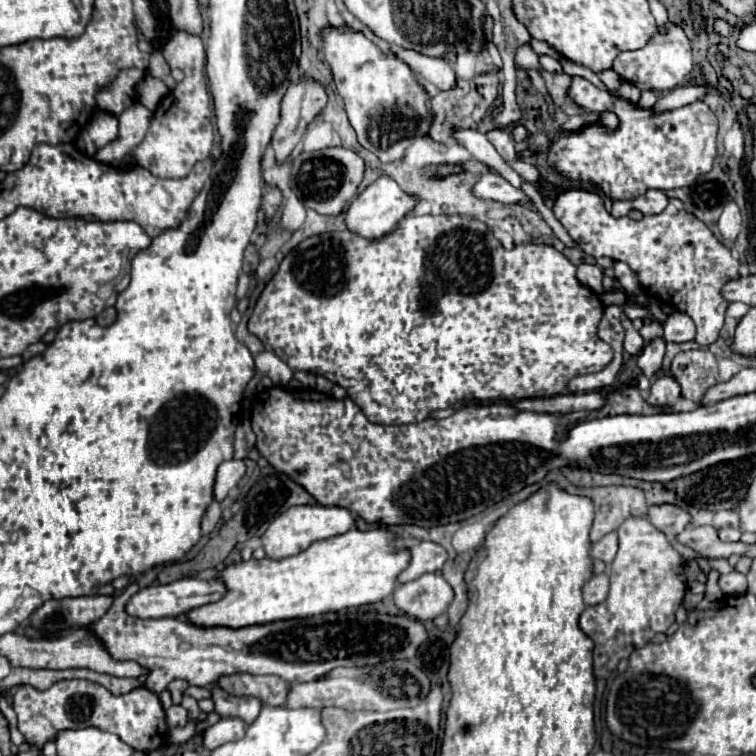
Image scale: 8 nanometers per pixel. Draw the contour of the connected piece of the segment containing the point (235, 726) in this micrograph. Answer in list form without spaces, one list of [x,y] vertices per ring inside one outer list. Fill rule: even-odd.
[[[227,718],[227,720],[219,720],[217,724],[213,724],[211,728],[205,730],[203,734],[203,746],[207,750],[215,750],[221,744],[239,740],[245,734],[245,724],[237,718]]]

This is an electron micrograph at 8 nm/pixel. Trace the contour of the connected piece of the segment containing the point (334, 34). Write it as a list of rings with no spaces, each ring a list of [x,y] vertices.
[[[327,28],[323,34],[325,34],[323,52],[333,70],[337,92],[341,94],[341,98],[345,102],[345,110],[347,110],[353,130],[357,132],[359,144],[363,148],[367,148],[369,152],[373,152],[381,162],[399,162],[403,158],[405,150],[413,144],[413,140],[421,138],[429,132],[431,116],[427,112],[427,104],[429,104],[427,92],[415,82],[415,78],[405,62],[401,62],[399,58],[387,58],[363,34],[339,30],[339,28]]]

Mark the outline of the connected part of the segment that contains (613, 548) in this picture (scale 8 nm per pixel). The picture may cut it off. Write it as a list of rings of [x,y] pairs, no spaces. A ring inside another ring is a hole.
[[[609,532],[591,548],[591,556],[597,560],[603,560],[605,564],[611,564],[615,554],[617,554],[617,532]]]

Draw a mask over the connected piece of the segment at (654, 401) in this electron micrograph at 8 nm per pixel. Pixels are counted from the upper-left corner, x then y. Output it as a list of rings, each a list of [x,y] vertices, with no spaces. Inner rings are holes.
[[[659,376],[653,384],[651,384],[651,392],[647,402],[651,406],[669,410],[675,406],[675,402],[681,398],[681,386],[671,378],[671,376]]]

